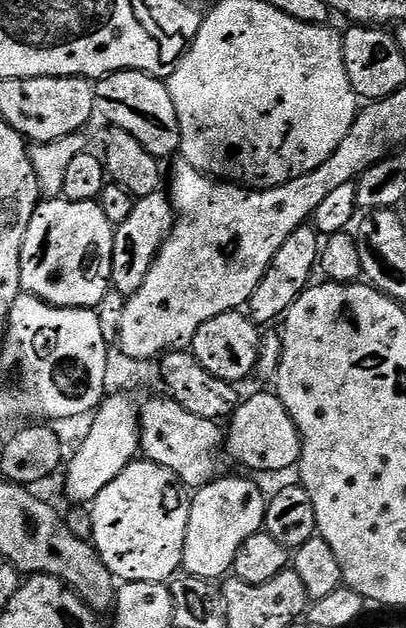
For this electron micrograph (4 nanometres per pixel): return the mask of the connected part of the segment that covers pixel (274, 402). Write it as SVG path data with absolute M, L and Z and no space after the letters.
M274 392L244 397L239 407L229 419L229 429L225 434L225 446L243 466L260 470L263 474L279 474L282 470L294 471L302 456L302 440L293 416L281 404L279 395Z

